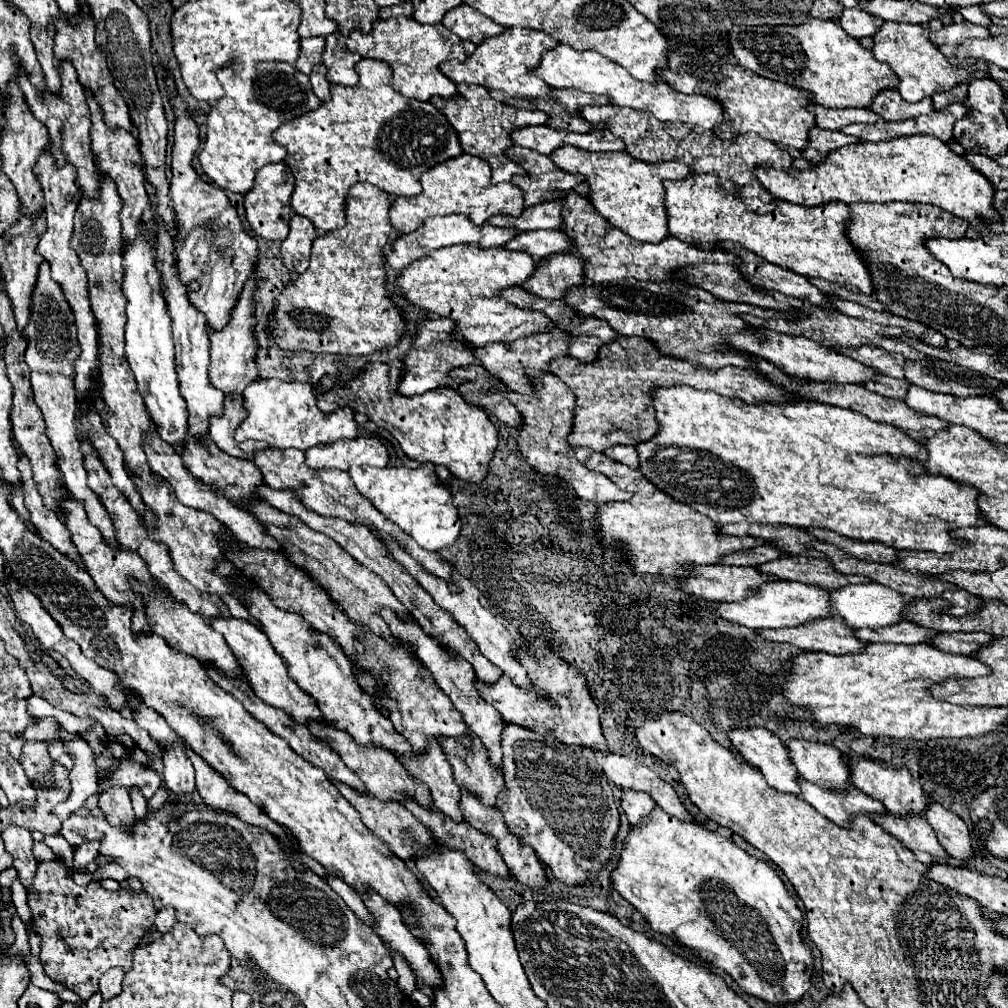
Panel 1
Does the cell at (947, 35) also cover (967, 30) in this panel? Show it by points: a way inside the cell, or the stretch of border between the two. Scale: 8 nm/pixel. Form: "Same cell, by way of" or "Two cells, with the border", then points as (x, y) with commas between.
Same cell, by way of (957, 32)

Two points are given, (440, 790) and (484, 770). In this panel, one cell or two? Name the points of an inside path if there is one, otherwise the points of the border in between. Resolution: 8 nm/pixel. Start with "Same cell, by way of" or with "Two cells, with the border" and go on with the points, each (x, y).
Two cells, with the border (438, 739), (449, 764), (452, 766), (455, 782), (460, 787)

